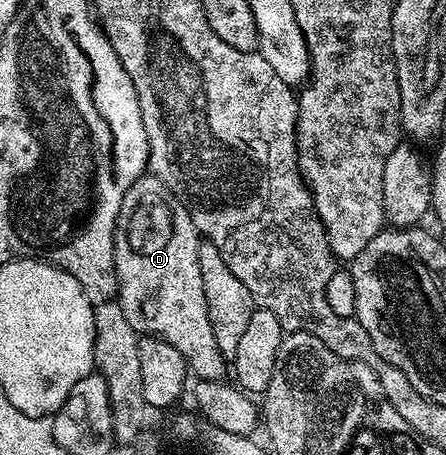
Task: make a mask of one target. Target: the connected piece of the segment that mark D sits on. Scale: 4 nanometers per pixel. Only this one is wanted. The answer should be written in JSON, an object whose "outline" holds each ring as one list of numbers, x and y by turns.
{"outline":[[146,173,130,185,121,202,113,234,113,256,117,270,116,302,120,303,123,317,131,321,134,331,158,335,169,346,166,348,183,356,192,374,194,371,199,378,212,380,213,367,226,366,227,361,223,353,219,353,219,345,215,345,215,333,211,333,207,297,203,293,201,247,203,243,188,206,174,194,164,178,157,176,156,179,152,173]]}

